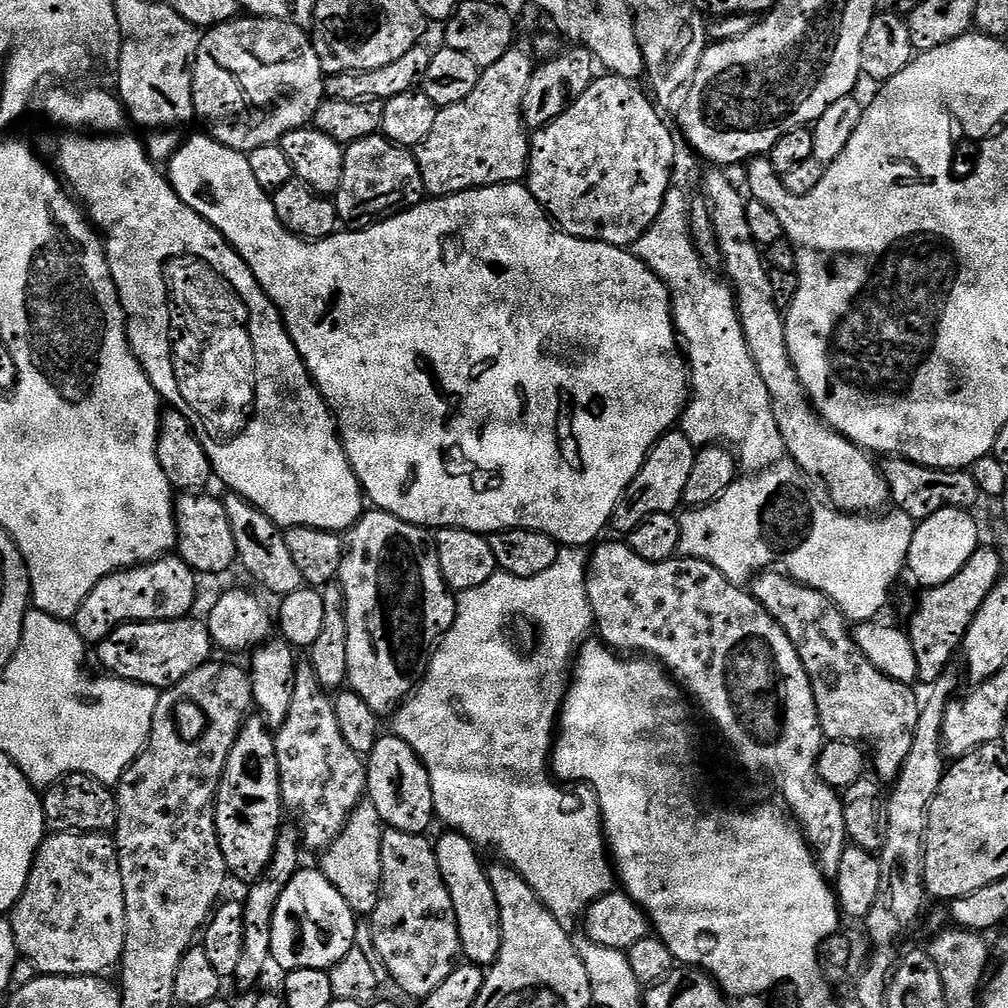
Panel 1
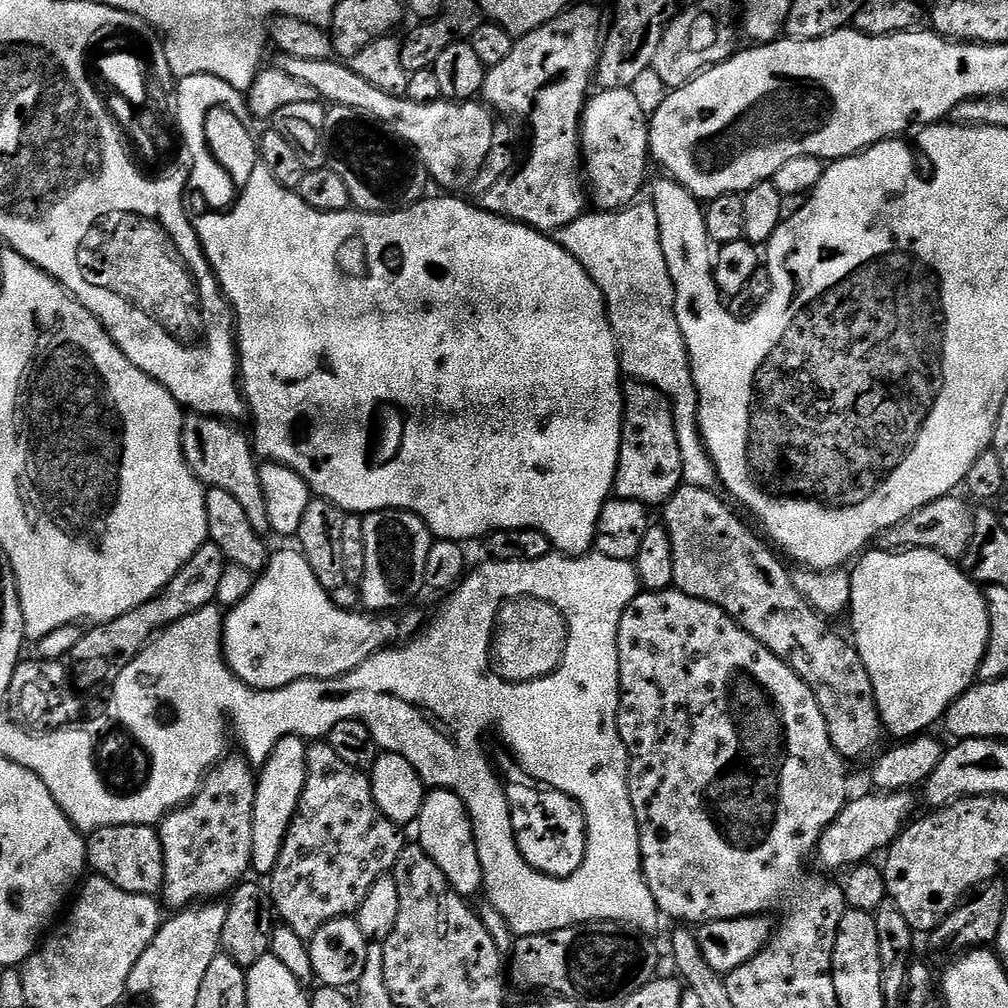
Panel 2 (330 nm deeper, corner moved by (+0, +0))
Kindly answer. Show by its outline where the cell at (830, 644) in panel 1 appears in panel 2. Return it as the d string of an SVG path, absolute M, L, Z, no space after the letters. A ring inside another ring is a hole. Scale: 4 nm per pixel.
M683 483L668 499L667 504L663 505L662 523L670 534L670 546L674 554L675 591L690 594L690 598L702 598L706 602L717 604L726 614L730 614L730 618L734 618L740 627L758 638L758 642L762 642L762 646L769 648L778 659L791 664L793 670L810 686L822 710L822 718L826 718L826 730L836 753L848 762L866 755L879 742L880 736L882 737L882 725L874 698L874 686L862 658L855 647L849 641L847 644L828 625L831 623L814 611L806 598L802 598L792 581L792 572L787 568L789 565L759 535L756 537L740 521L741 513L732 512L733 505L723 495L720 497L715 496L716 494L711 488L699 488Z

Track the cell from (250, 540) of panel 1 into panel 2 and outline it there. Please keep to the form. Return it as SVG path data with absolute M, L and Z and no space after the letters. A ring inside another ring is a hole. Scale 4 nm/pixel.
M188 414L184 417L184 429L180 435L180 444L184 447L184 457L186 462L192 467L192 473L197 480L205 486L215 486L222 490L227 490L238 498L242 510L246 510L246 518L250 518L250 526L261 534L272 532L270 526L270 514L266 511L266 498L262 494L262 478L260 477L260 464L254 451L253 441L240 428L235 428L235 423L224 418L214 416L202 416L199 414Z

